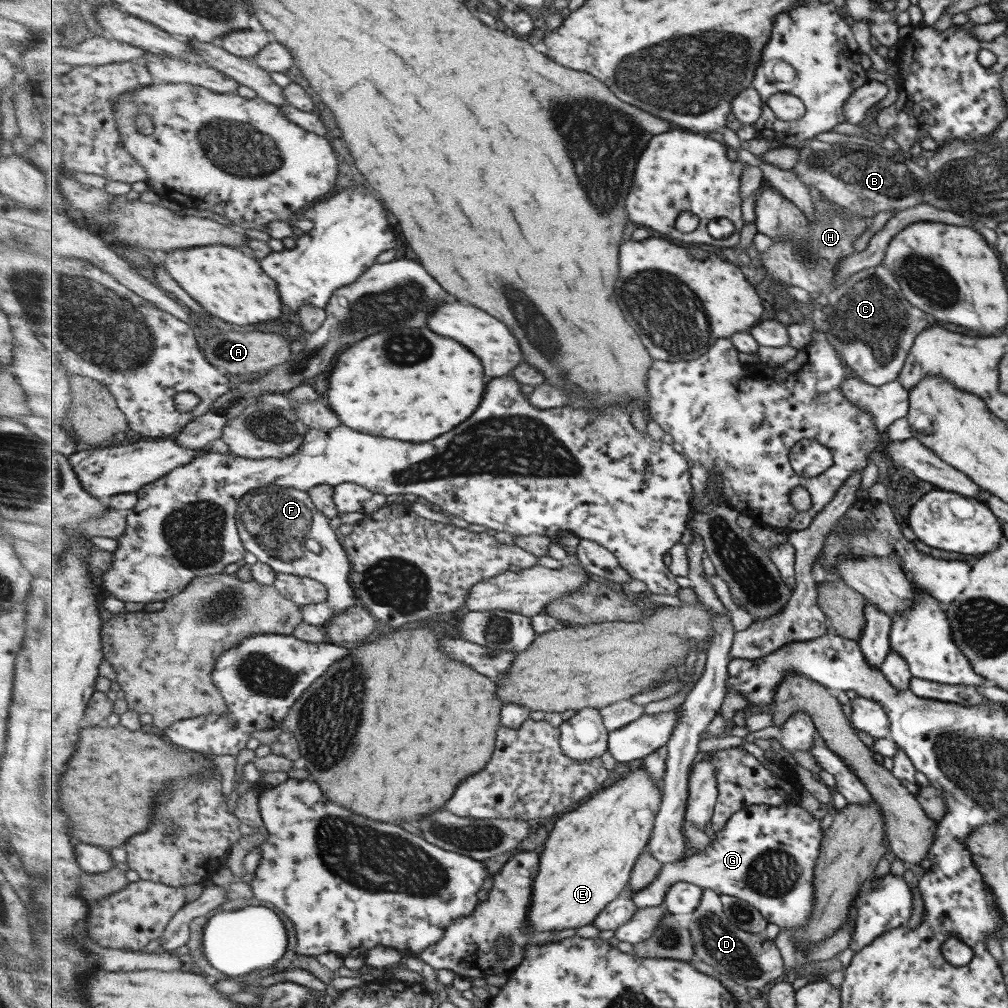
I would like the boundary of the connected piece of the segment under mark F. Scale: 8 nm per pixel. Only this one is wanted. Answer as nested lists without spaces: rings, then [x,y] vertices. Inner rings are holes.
[[[277,484],[253,490],[240,501],[237,521],[246,549],[259,561],[273,566],[279,573],[318,580],[330,590],[330,599],[325,603],[302,605],[305,622],[328,627],[332,618],[360,604],[352,580],[353,560],[330,526],[330,518],[316,506],[310,491],[282,488]]]

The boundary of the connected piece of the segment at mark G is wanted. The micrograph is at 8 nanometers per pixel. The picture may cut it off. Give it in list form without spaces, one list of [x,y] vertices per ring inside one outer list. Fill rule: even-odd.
[[[755,804],[737,812],[728,821],[722,832],[715,833],[716,838],[704,852],[691,854],[688,859],[680,861],[679,864],[668,863],[654,884],[634,895],[636,906],[642,910],[665,905],[666,896],[672,886],[677,881],[682,881],[716,890],[721,895],[730,894],[730,896],[746,899],[758,907],[758,910],[769,918],[769,922],[793,930],[793,932],[796,932],[796,929],[806,928],[806,925],[811,925],[810,917],[813,916],[814,904],[817,902],[817,886],[815,885],[817,861],[824,840],[821,819],[814,818],[814,814],[810,814],[810,810],[804,808],[802,804],[784,806]]]

